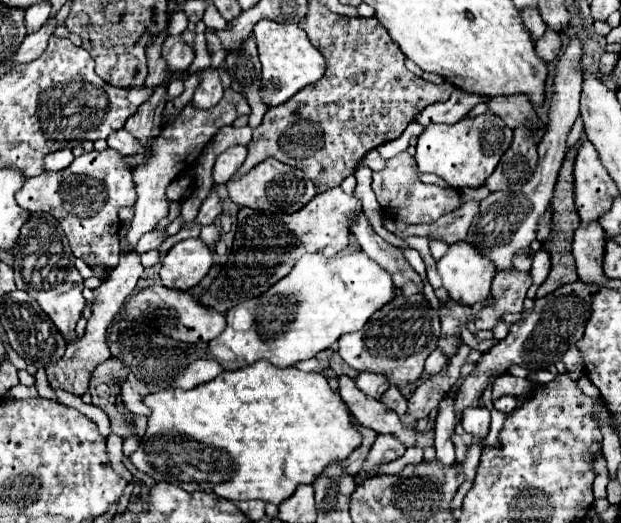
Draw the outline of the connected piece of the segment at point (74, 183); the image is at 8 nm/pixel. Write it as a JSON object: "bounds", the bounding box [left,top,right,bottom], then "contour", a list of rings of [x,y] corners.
{"bounds":[17,149,137,279],"contour":[[[115,149],[105,151],[91,151],[77,157],[69,167],[61,171],[43,171],[37,177],[29,177],[21,191],[17,193],[17,203],[27,211],[47,211],[61,223],[65,235],[69,237],[69,245],[75,257],[81,257],[91,269],[93,275],[99,279],[109,277],[109,269],[113,269],[119,263],[121,247],[119,247],[119,209],[121,207],[133,207],[137,201],[137,189],[133,181],[133,173],[127,167],[127,157],[121,155]]]}

